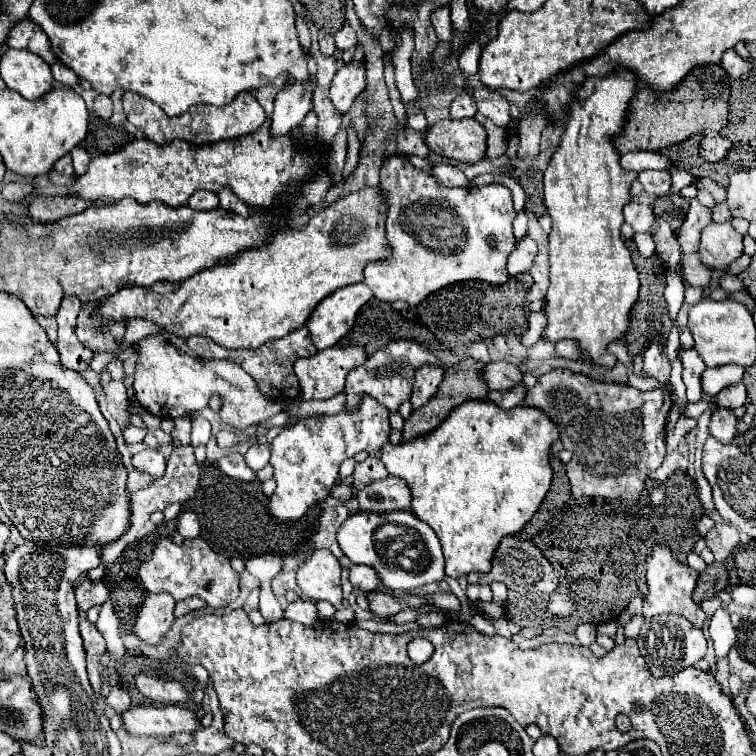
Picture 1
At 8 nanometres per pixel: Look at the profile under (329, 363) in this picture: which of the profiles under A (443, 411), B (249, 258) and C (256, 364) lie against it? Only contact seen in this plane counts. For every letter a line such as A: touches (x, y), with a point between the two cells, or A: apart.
A: apart
B: touches (329, 347)
C: touches (296, 374)

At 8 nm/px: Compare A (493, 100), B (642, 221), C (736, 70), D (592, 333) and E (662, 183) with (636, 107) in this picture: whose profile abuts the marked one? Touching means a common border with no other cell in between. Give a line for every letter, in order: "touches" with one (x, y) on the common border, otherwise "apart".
A: apart
B: apart
C: touches (724, 69)
D: touches (623, 123)
E: apart

